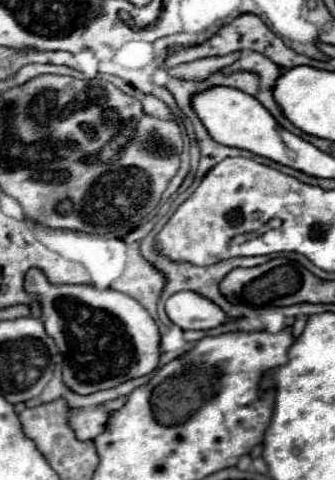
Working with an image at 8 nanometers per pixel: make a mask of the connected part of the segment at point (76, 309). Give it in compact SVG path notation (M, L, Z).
M30 268L24 276L24 290L40 302L42 308L42 322L46 334L54 338L60 354L64 356L62 362L62 382L74 390L76 394L94 394L98 390L114 388L122 382L140 378L150 374L158 364L158 326L152 316L142 308L140 302L134 302L128 294L116 290L100 290L90 284L52 284L46 274L38 268Z

